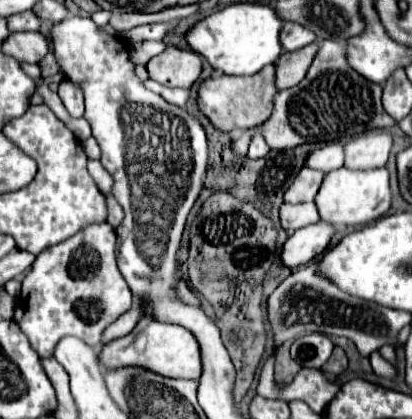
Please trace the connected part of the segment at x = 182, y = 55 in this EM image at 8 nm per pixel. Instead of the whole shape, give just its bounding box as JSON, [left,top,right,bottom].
[146,46,202,88]

